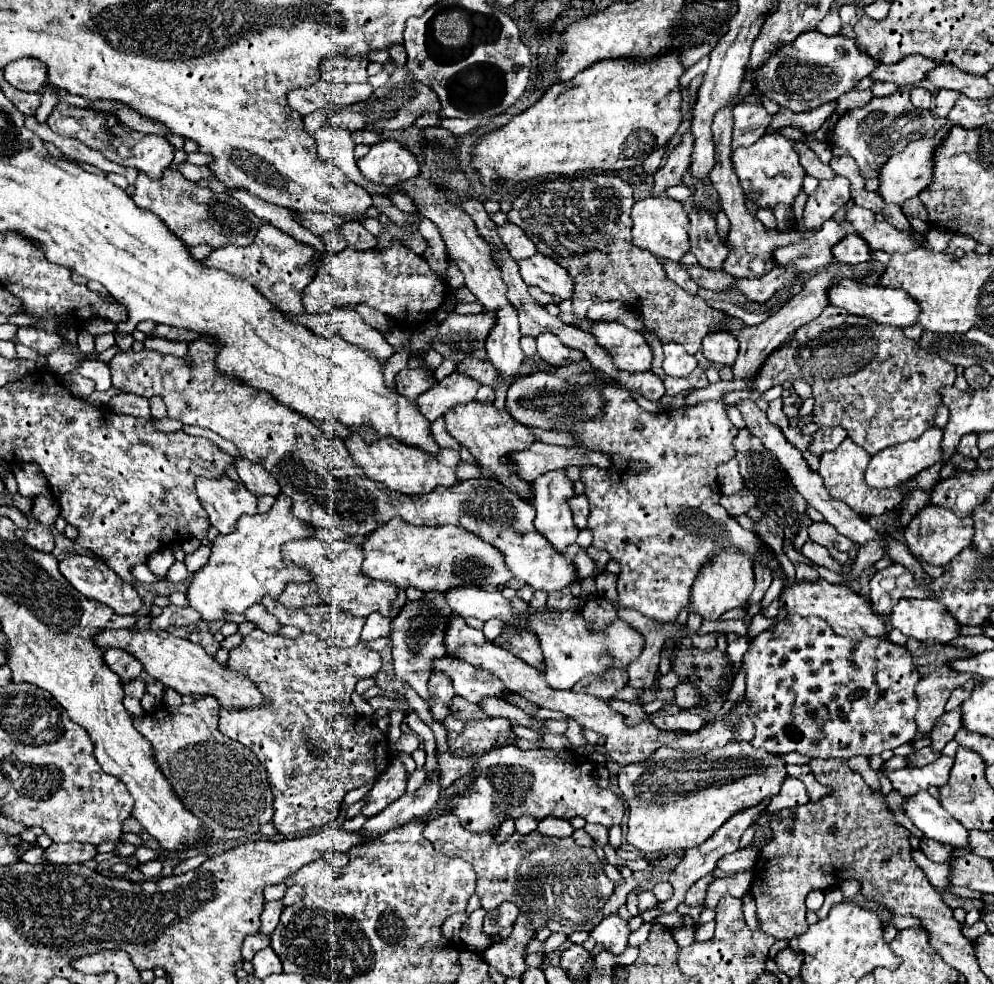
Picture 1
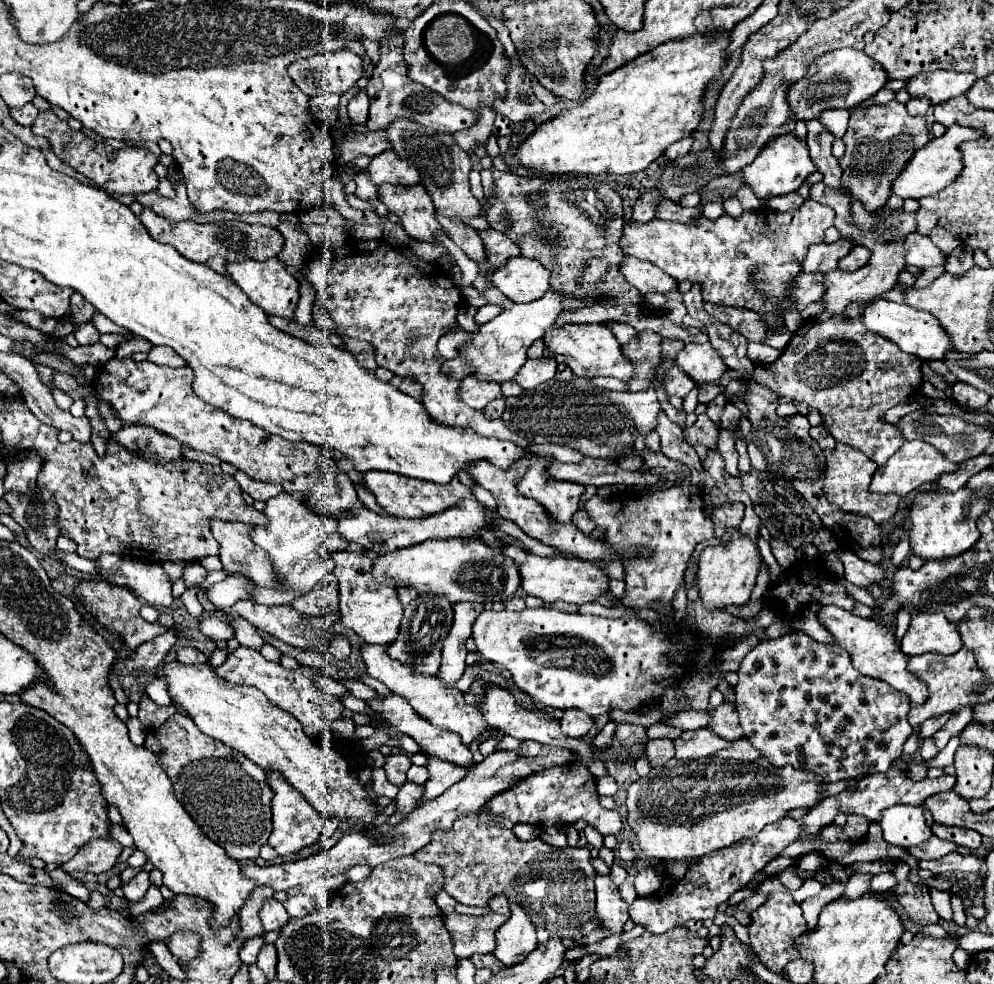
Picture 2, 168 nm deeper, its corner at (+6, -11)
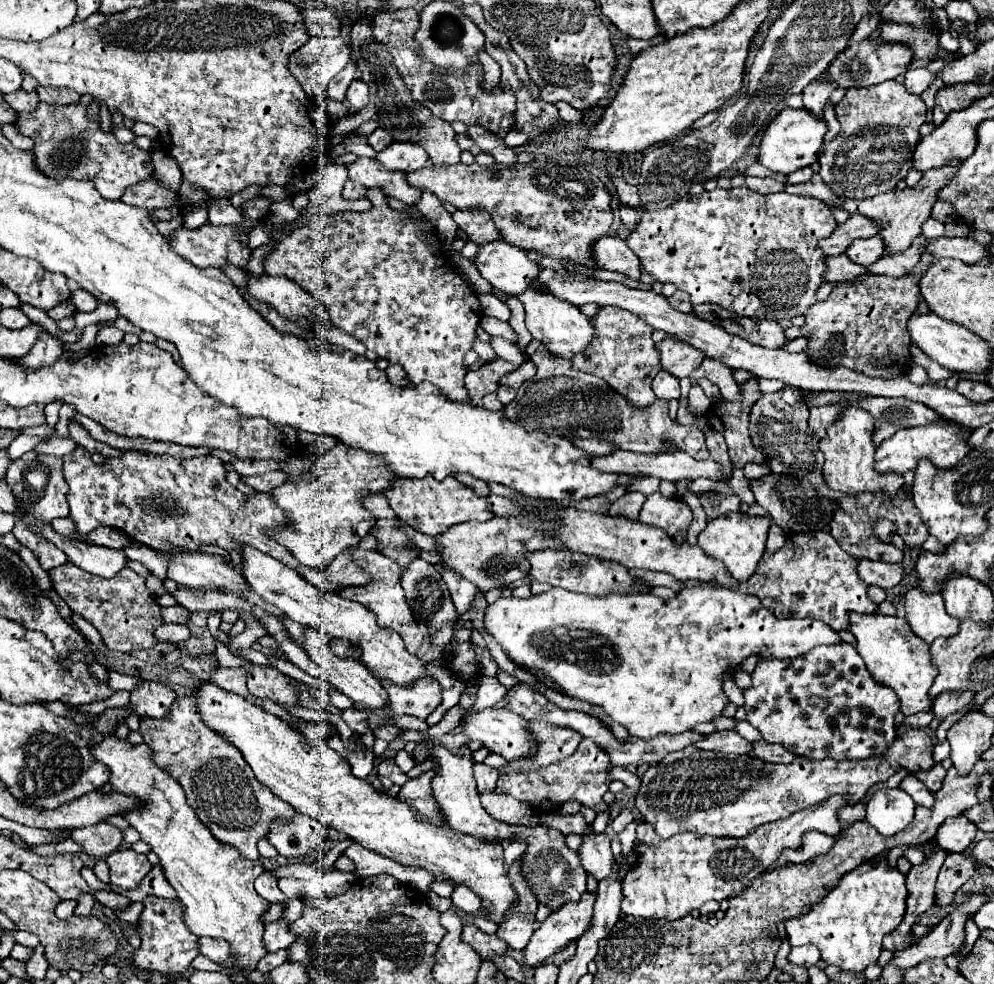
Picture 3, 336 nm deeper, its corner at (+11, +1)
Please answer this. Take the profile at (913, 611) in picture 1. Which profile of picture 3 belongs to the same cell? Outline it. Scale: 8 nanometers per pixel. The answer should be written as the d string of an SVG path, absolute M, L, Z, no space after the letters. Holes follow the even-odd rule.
M912 588L904 594L906 622L912 632L924 642L936 638L950 638L956 634L960 622L946 614L940 594L924 594L920 588Z

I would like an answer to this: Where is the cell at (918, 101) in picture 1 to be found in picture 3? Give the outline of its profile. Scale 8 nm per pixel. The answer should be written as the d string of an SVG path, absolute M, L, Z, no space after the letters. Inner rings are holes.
M918 68L918 70L908 70L906 72L906 80L904 80L904 86L910 94L916 94L920 96L934 80L934 74L924 70L924 68Z

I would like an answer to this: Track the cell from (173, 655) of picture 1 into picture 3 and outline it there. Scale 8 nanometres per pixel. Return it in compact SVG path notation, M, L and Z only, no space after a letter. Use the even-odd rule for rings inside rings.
M208 680L196 688L196 710L208 728L232 742L244 754L244 760L252 766L256 778L298 812L344 832L364 848L396 862L422 866L434 876L444 872L454 884L464 882L482 898L482 906L490 910L488 920L494 920L496 924L504 920L506 910L516 900L516 892L504 872L500 844L416 818L408 804L390 794L378 792L366 780L356 778L352 774L352 766L332 748L320 750L310 746L308 740L282 718Z

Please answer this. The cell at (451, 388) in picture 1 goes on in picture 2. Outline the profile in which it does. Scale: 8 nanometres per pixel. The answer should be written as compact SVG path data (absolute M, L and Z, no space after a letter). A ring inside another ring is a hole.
M467 376L465 380L461 380L459 396L471 408L483 410L489 402L493 402L493 400L497 400L501 396L501 384L497 384L497 382L481 382L481 380L473 378L473 376Z

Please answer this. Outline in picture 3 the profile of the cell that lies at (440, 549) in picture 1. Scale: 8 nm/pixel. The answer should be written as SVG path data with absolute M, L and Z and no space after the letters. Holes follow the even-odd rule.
M492 518L488 522L462 522L448 528L442 534L436 534L434 540L440 554L440 566L450 568L462 578L470 580L480 592L488 592L492 588L504 588L528 574L526 552L544 550L544 548L560 548L556 542L542 536L542 530L550 530L554 524L544 522L540 518Z

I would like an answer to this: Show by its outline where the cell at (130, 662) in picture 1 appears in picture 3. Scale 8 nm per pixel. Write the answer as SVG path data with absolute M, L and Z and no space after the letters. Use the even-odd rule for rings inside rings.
M162 624L154 630L154 638L158 642L182 642L190 638L190 630L186 624Z

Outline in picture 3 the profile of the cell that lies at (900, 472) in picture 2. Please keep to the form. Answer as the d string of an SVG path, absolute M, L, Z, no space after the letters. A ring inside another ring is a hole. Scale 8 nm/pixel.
M928 424L918 428L906 428L898 430L892 438L884 440L876 450L876 472L880 474L904 474L908 470L914 470L922 458L928 458L936 468L954 468L966 454L970 452L968 440L958 432L954 426L946 424Z

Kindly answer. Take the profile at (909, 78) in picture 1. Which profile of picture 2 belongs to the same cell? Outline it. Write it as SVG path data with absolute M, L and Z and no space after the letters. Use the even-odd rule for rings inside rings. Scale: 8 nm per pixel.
M935 70L927 74L917 74L907 82L907 90L911 96L925 96L933 104L941 104L949 98L965 94L969 86L977 82L975 74L965 74L965 72L951 72L951 70Z

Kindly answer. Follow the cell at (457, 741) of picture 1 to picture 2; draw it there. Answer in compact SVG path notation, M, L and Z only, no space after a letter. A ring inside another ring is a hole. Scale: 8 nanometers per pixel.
M437 758L429 760L427 770L429 770L431 778L425 784L425 794L423 794L421 802L429 802L429 800L437 798L439 794L443 794L449 786L453 786L455 782L459 782L469 772L469 768L453 766L449 762L443 762L443 760L437 760Z

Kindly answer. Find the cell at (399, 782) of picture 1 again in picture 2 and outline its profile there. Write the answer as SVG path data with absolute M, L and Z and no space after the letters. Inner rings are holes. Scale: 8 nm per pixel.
M405 782L399 788L399 794L395 798L397 810L395 810L393 816L389 816L389 824L393 826L393 824L399 824L403 818L407 818L407 814L411 814L419 806L421 794L423 794L423 786L413 784L413 782Z

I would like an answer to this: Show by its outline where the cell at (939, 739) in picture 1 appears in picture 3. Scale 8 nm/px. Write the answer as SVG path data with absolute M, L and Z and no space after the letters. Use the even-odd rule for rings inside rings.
M962 690L962 692L944 692L940 694L940 698L936 698L936 702L932 704L932 710L936 714L938 720L944 720L946 716L966 708L972 702L974 694L970 690Z

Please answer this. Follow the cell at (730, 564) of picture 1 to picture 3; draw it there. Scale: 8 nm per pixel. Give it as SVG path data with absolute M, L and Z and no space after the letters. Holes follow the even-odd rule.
M730 512L708 522L706 530L700 532L698 536L698 546L710 558L720 560L734 580L746 582L762 558L768 528L770 528L770 518L766 516L748 516L742 512Z

